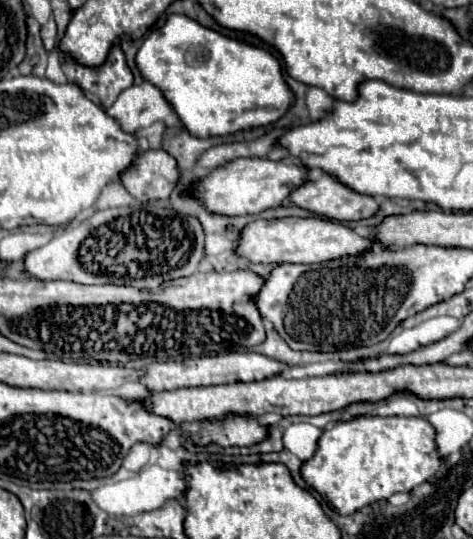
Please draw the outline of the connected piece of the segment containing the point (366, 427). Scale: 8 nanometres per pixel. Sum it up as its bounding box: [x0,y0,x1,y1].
[301,417,439,515]

